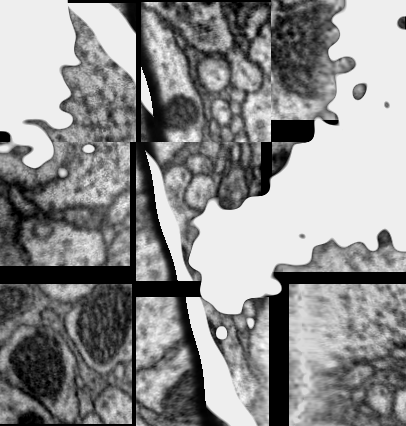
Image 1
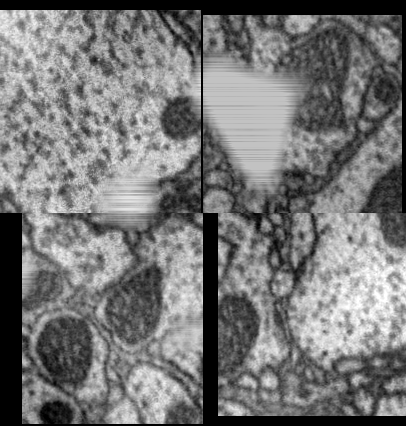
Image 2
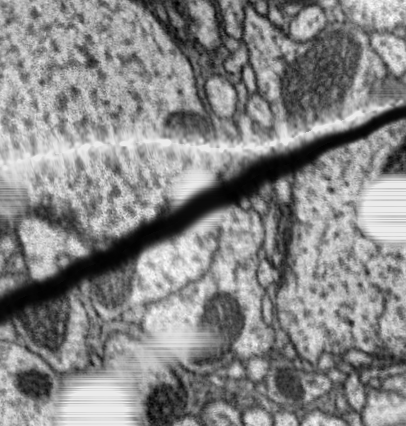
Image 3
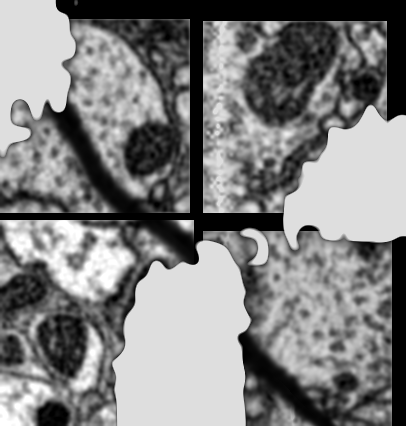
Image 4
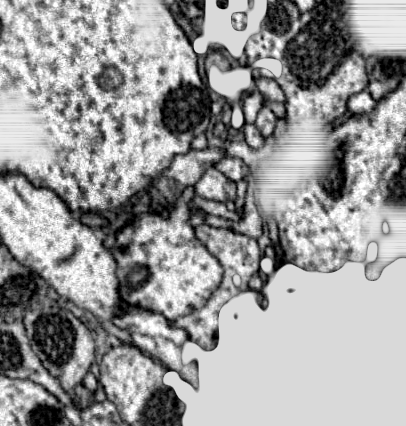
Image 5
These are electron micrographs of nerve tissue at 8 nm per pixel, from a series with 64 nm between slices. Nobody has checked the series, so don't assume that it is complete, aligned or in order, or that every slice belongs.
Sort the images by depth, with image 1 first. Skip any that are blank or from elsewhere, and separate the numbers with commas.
1, 2, 3, 4, 5

